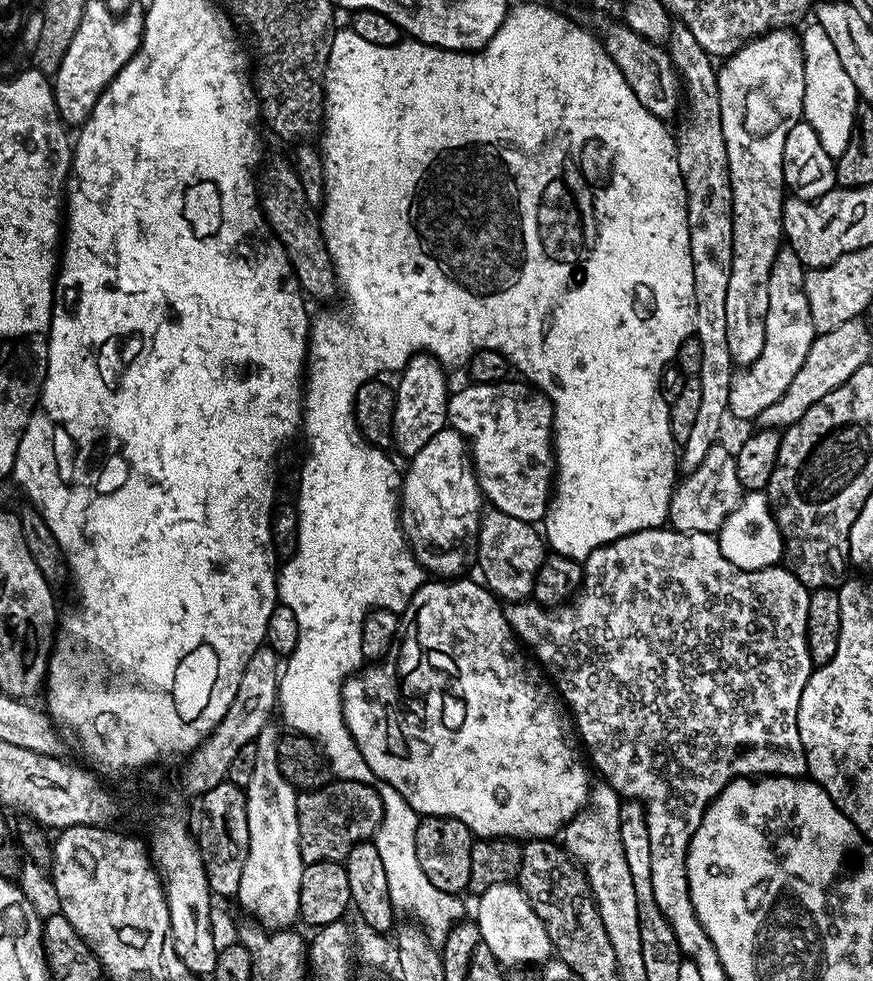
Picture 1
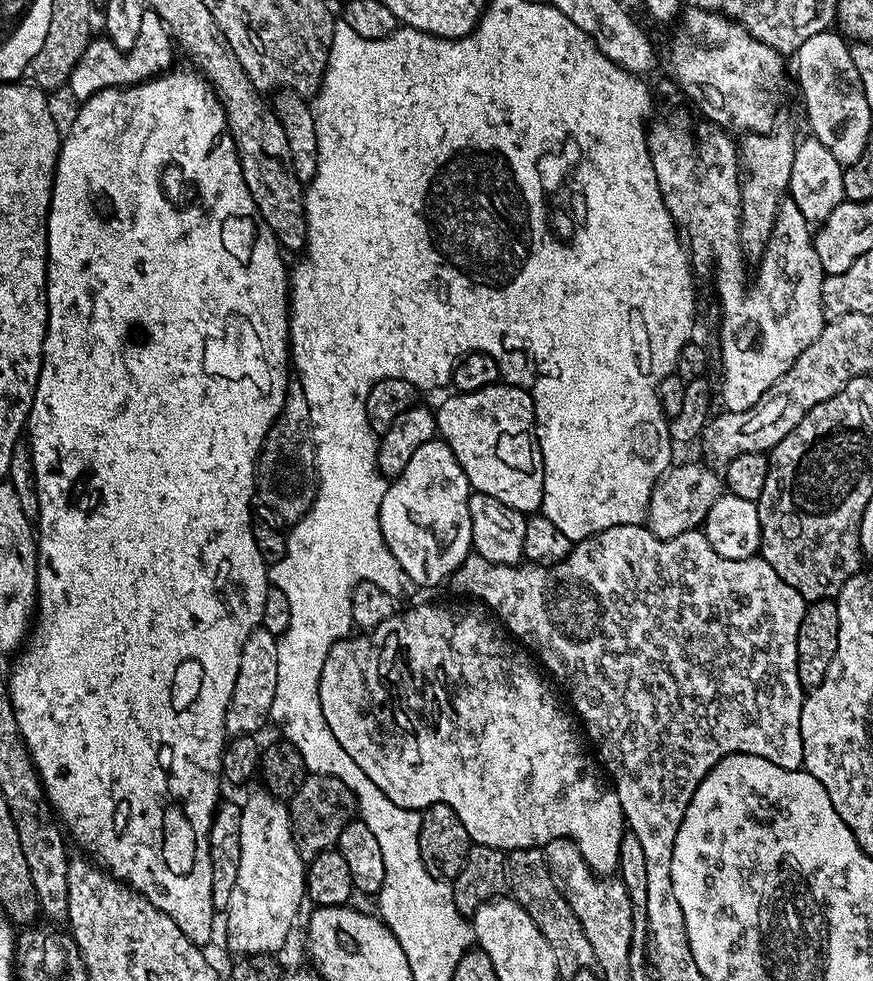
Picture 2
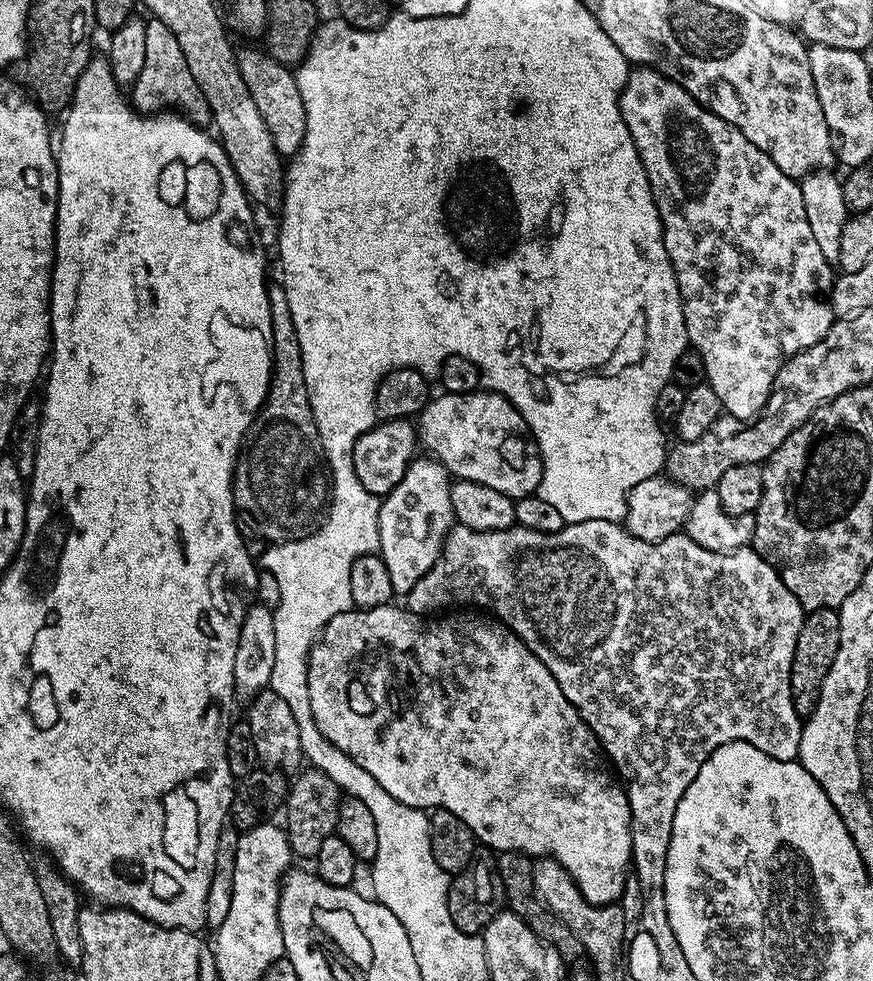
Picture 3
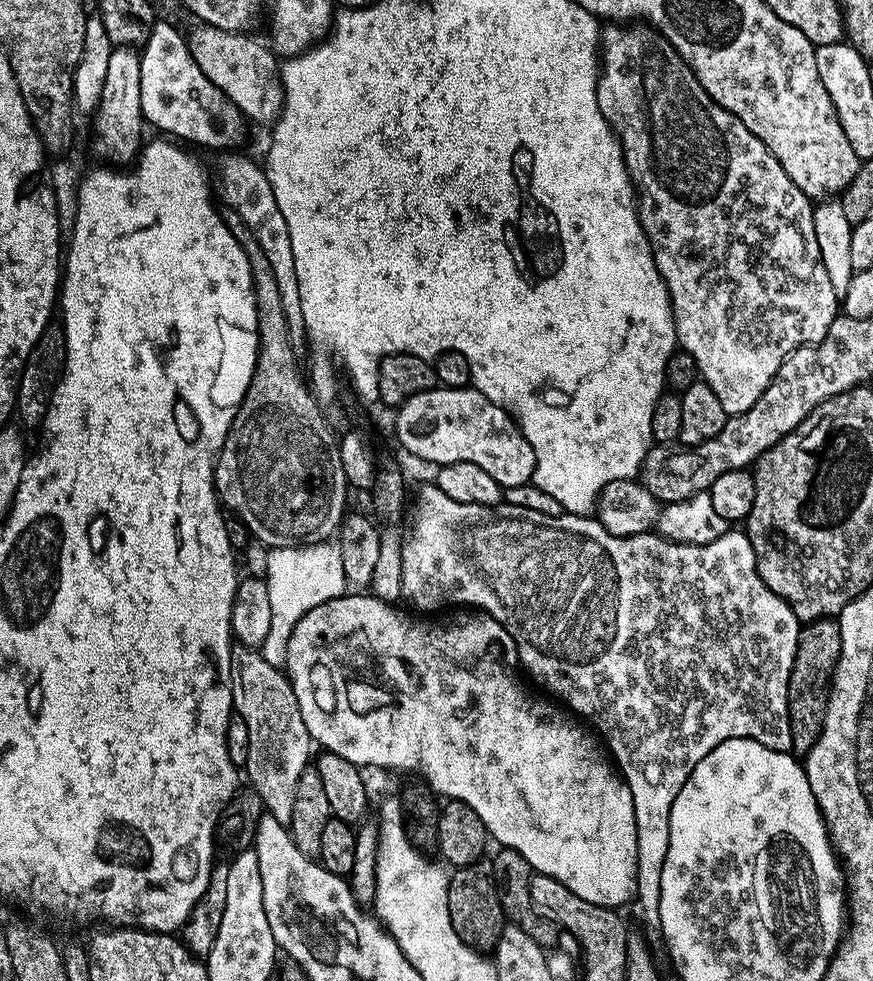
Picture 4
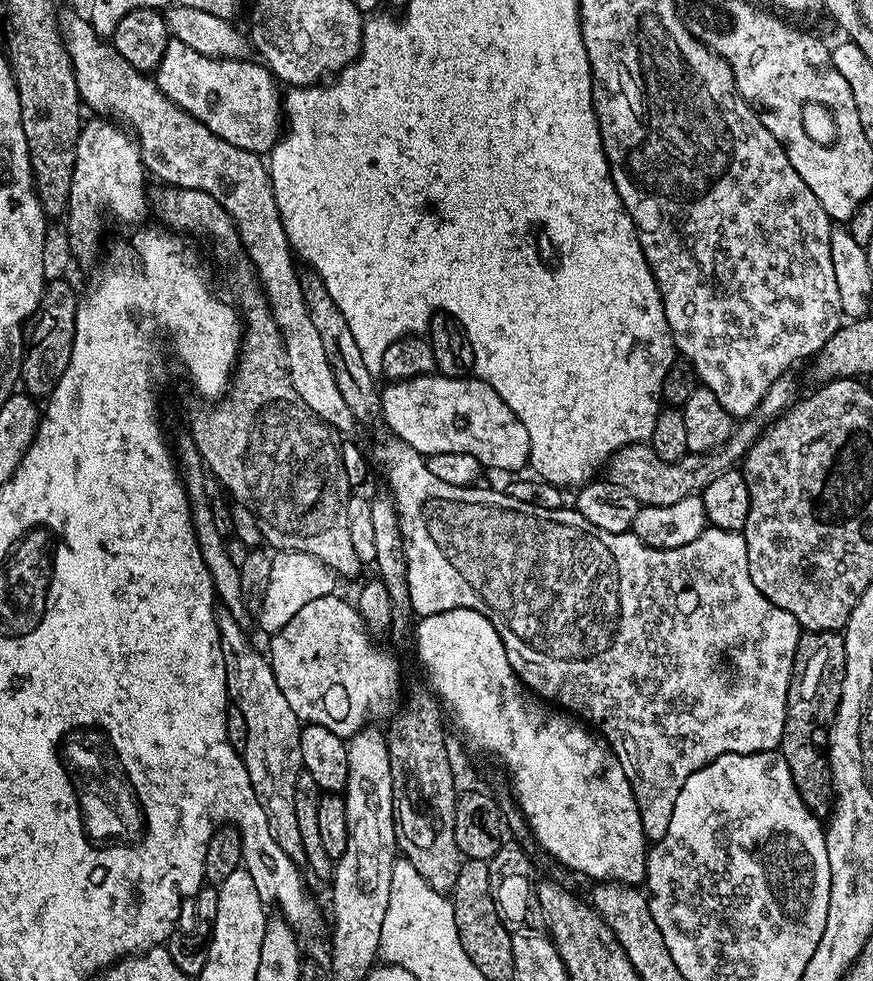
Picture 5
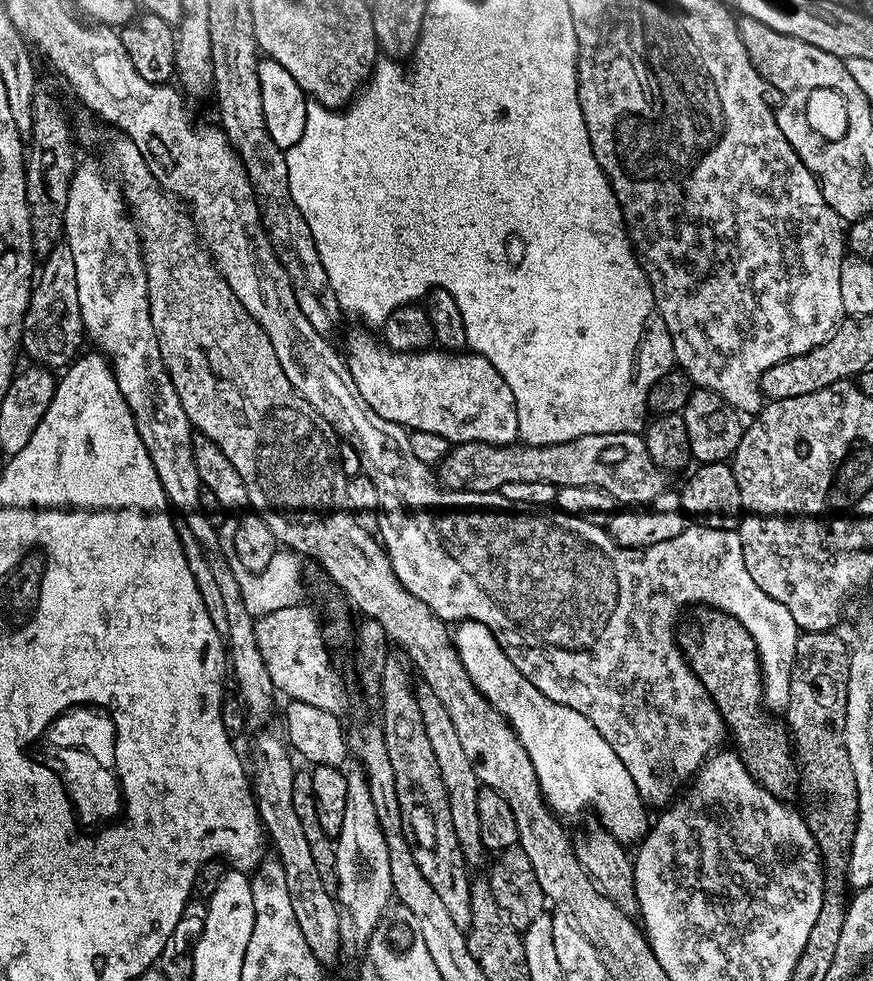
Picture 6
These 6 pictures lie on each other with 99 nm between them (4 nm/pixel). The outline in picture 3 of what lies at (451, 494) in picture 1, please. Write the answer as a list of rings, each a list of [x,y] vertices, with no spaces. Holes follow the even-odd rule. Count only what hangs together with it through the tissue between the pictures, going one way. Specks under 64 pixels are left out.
[[[431,458],[413,459],[402,480],[380,500],[380,546],[378,555],[390,570],[393,589],[413,588],[425,576],[444,549],[444,540],[454,527],[450,490],[453,481],[442,465]]]

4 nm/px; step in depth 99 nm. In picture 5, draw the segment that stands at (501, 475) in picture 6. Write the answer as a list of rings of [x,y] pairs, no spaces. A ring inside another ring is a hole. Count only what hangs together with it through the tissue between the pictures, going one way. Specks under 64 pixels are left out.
[[[748,418],[735,425],[732,437],[714,452],[697,452],[683,456],[674,462],[662,462],[658,454],[647,443],[627,444],[620,448],[611,458],[606,468],[607,479],[613,484],[630,490],[641,506],[670,506],[670,502],[682,502],[682,498],[703,493],[704,488],[718,478],[718,474],[729,471],[743,461],[753,442],[760,437],[762,424],[756,418]]]

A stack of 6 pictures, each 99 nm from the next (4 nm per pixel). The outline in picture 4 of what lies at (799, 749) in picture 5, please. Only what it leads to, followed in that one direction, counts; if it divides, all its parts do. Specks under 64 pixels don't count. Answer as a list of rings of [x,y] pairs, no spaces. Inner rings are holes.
[[[835,619],[810,620],[801,627],[794,666],[788,683],[788,717],[790,718],[791,751],[797,757],[807,757],[818,742],[826,718],[828,693],[832,690],[832,676],[836,673],[836,659],[842,650],[840,626]]]

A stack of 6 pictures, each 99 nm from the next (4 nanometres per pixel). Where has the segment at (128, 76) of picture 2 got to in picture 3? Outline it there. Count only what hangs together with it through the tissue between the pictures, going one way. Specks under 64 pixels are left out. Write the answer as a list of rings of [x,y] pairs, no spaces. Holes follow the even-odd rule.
[[[155,18],[146,23],[146,62],[142,65],[142,74],[138,74],[136,83],[131,85],[130,100],[137,112],[145,114],[175,110],[201,126],[207,125],[212,119],[210,106],[202,90],[198,90],[194,74],[190,74],[190,66],[186,66],[186,58],[182,58],[182,46],[178,46],[178,38],[174,38],[169,28],[162,26],[162,22]]]

